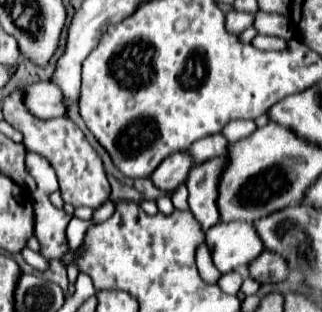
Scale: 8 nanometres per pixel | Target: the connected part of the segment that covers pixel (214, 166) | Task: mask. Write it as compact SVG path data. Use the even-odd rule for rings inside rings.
M216 157L202 165L196 165L186 181L190 193L188 207L194 219L200 223L202 231L208 231L212 225L218 223L216 177L220 177L220 161L224 161L224 157Z

